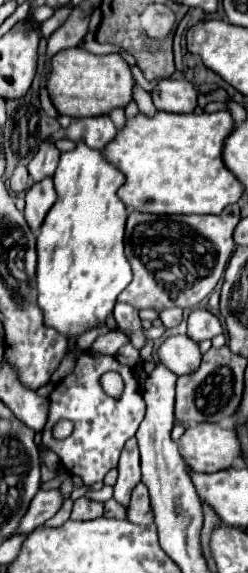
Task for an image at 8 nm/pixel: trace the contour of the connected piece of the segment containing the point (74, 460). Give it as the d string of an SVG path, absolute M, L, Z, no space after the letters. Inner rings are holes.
M79 352L77 354L77 366L75 370L59 382L59 386L49 396L49 420L43 428L43 444L53 450L63 466L69 470L69 474L77 474L83 478L85 484L93 484L103 480L103 476L117 466L119 454L123 444L135 436L143 416L145 416L145 402L141 396L141 386L133 380L133 372L129 366L119 364L113 356L97 356L91 352ZM115 370L121 374L125 382L123 398L113 400L107 396L99 384L101 374ZM59 420L71 420L75 424L73 434L65 440L53 438L53 426Z

